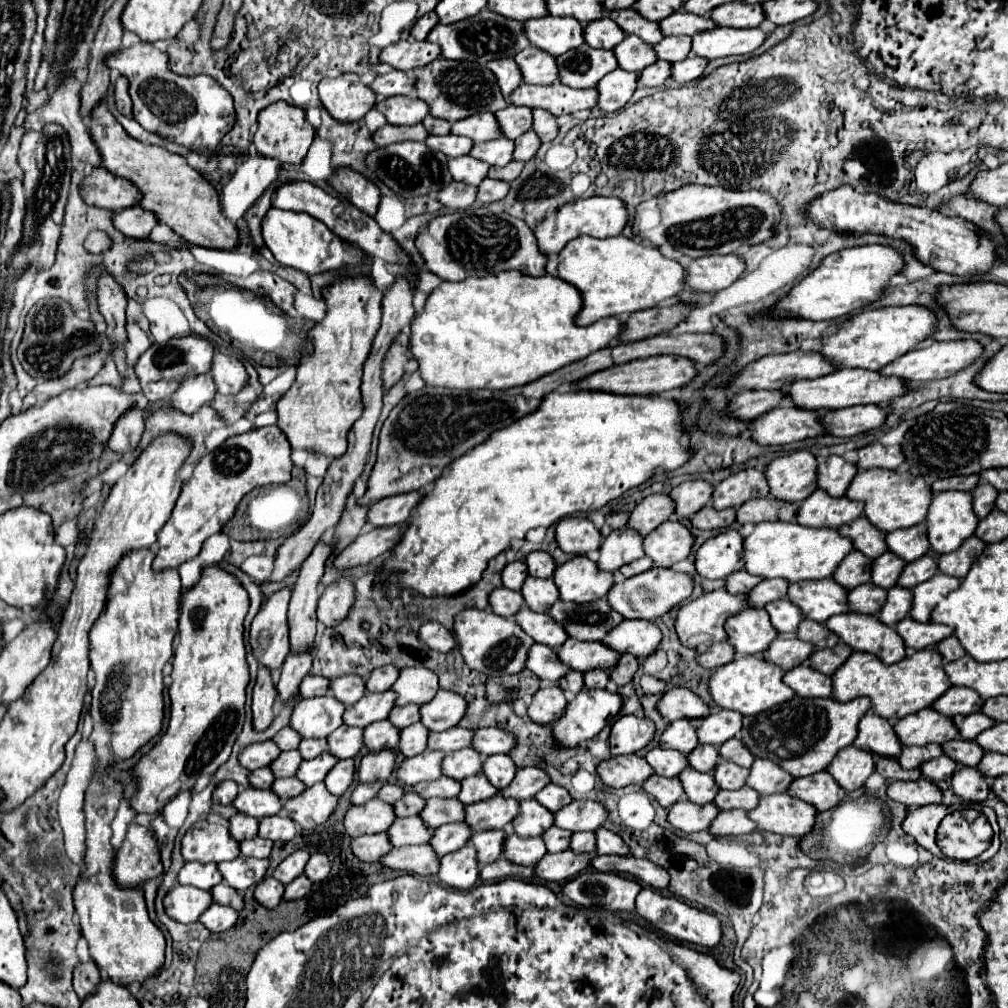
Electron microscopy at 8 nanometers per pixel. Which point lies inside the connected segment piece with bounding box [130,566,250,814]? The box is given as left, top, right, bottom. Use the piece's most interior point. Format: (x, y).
(210, 674)

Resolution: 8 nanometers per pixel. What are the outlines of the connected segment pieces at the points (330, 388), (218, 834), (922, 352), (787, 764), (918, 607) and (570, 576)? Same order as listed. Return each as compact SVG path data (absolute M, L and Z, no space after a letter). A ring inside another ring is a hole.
M354 276L340 278L336 284L328 286L324 290L324 300L328 304L328 314L308 332L308 338L314 342L314 352L302 358L302 362L298 364L298 376L294 386L286 392L286 396L278 400L278 428L288 438L292 450L310 450L328 458L336 458L346 452L346 436L364 410L360 392L362 366L372 348L372 340L380 328L382 292L372 284L368 276Z
M198 820L188 828L180 848L184 860L196 860L202 864L224 862L240 856L238 842L230 836L226 826Z
M948 340L948 342L932 342L932 346L924 346L918 350L908 352L906 356L900 356L898 360L886 364L880 372L886 376L900 376L910 382L926 382L926 380L942 380L948 376L954 376L956 372L968 368L974 364L974 360L982 354L984 346L976 340Z
M794 696L786 704L778 704L756 716L742 720L740 740L746 748L764 760L772 760L790 776L802 778L824 770L838 750L850 746L858 734L858 720L868 712L870 700L866 696L854 698L846 704L830 698L800 698Z
M934 574L930 580L912 588L912 608L910 618L918 622L930 622L930 612L934 606L960 584L958 578L946 574Z
M574 556L554 570L554 584L558 586L560 600L584 604L606 596L614 578L586 556Z

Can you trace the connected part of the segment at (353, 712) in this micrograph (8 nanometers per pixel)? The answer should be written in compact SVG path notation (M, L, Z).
M386 690L380 694L370 694L366 692L366 696L362 696L362 700L358 700L354 706L346 708L342 720L346 726L356 726L356 728L366 728L372 722L378 720L386 720L390 710L394 708L394 692Z

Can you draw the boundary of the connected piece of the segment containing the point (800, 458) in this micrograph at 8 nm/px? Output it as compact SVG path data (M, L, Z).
M806 450L774 458L764 470L770 496L790 504L806 500L816 490L816 464L816 458Z

